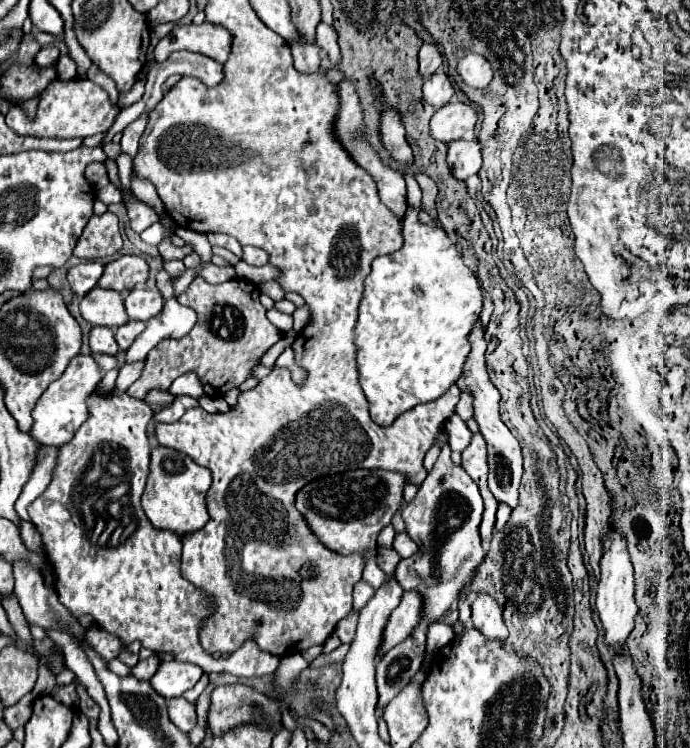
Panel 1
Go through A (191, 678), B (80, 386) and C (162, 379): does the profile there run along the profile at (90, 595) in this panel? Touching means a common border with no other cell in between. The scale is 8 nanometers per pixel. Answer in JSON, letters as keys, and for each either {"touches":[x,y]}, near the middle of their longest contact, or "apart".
{"A":{"touches":[191,663]},"B":{"touches":[84,421]},"C":{"touches":[133,396]}}

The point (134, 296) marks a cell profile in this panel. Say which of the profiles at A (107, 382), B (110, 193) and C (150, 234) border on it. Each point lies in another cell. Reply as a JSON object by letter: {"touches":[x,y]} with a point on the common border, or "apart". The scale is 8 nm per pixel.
{"A":"apart","B":"apart","C":"apart"}

